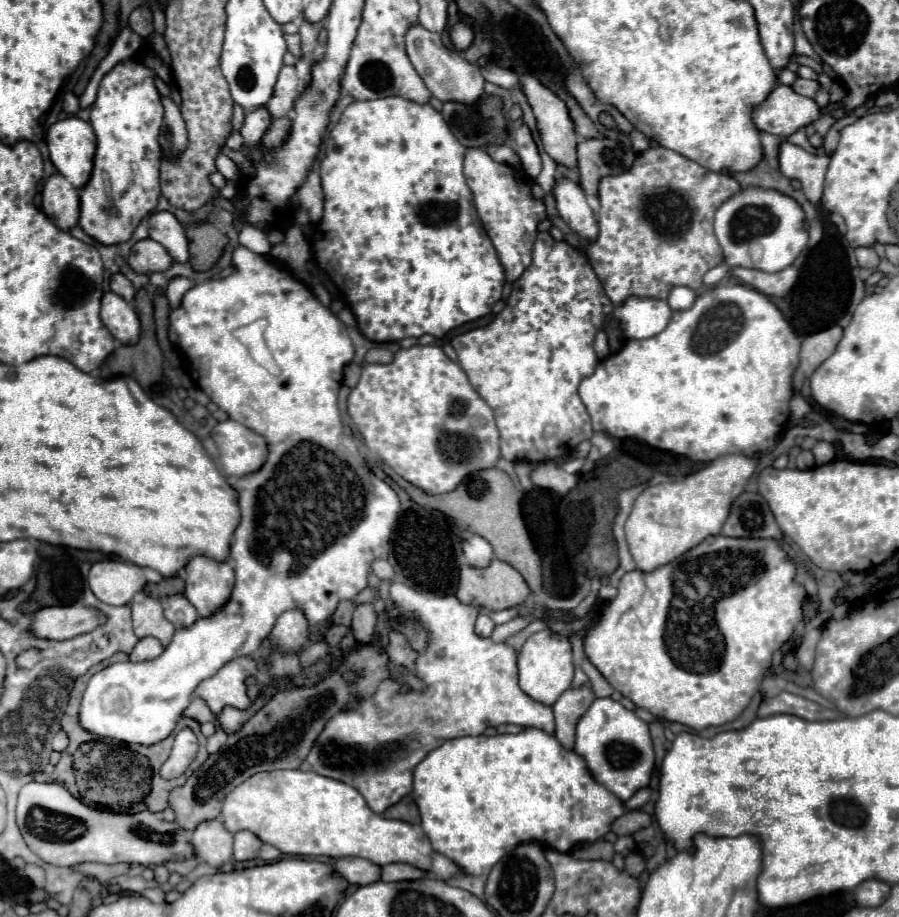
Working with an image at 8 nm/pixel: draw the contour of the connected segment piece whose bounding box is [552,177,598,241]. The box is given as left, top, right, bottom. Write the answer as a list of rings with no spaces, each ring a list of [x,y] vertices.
[[[562,177],[556,181],[552,195],[556,199],[558,213],[566,221],[566,225],[578,237],[582,237],[586,241],[596,239],[596,235],[598,235],[596,217],[594,217],[590,205],[586,203],[586,195],[584,195],[582,187],[576,181]]]

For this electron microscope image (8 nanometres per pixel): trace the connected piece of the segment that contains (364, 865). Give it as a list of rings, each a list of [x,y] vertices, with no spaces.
[[[358,857],[334,859],[330,865],[350,885],[370,885],[376,879],[380,879],[380,867],[378,865],[372,865],[370,861],[358,859]]]

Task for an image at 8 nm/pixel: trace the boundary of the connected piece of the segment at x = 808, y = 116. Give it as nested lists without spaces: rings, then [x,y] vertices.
[[[776,85],[770,97],[754,109],[754,123],[760,131],[788,137],[820,119],[820,113],[822,109],[814,99],[798,95],[786,85]]]

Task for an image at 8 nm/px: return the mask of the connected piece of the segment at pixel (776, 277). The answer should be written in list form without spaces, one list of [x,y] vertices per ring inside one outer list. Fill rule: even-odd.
[[[792,265],[778,273],[764,273],[758,269],[744,269],[744,267],[732,267],[730,271],[744,285],[748,285],[768,297],[784,297],[798,279],[798,269]]]

